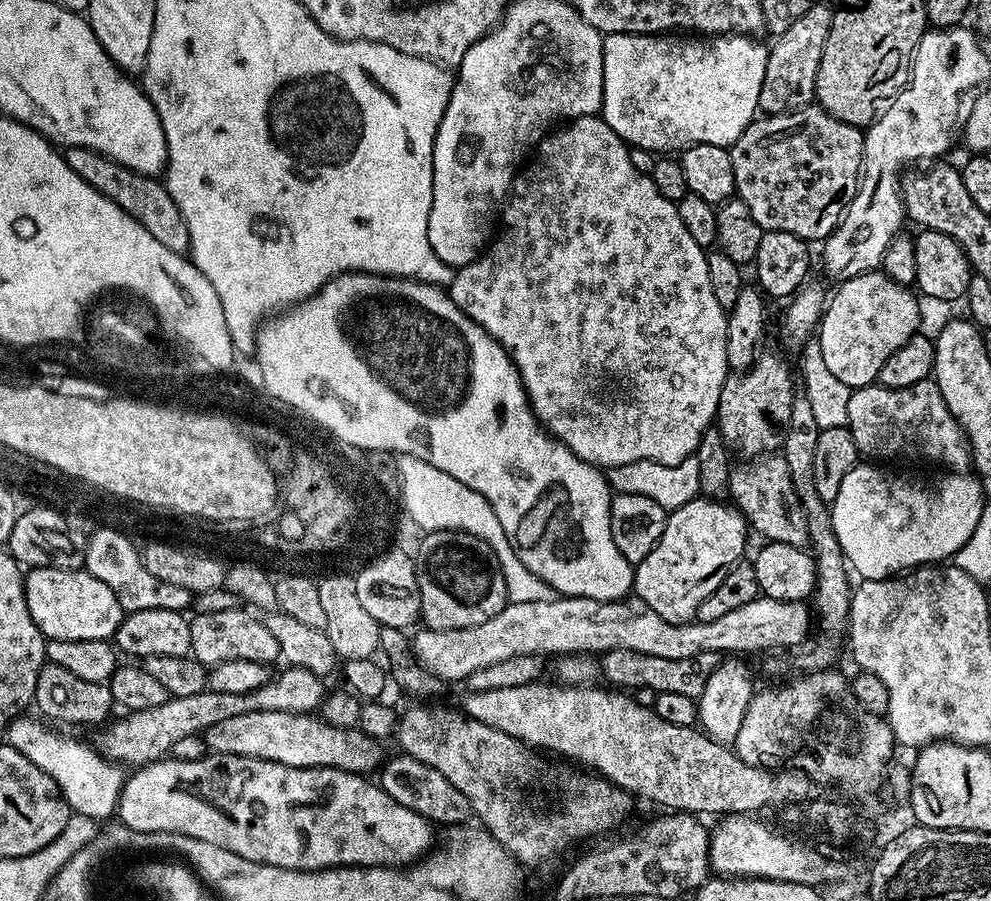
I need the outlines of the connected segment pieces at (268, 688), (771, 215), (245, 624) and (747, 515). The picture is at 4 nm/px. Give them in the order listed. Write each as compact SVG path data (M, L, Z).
M288 666L284 670L277 676L276 673L269 675L267 684L246 694L205 690L198 694L171 697L162 702L162 706L150 706L150 710L128 712L121 720L113 719L103 729L105 732L94 740L94 747L97 752L121 765L143 766L165 759L171 753L174 742L179 742L181 738L199 736L210 726L223 722L225 718L235 718L237 714L250 714L260 710L315 713L326 695L325 681L307 669Z
M813 102L806 105L805 108L799 108L793 112L761 115L753 120L750 126L746 126L746 130L742 135L730 145L730 151L732 165L734 166L734 182L736 183L735 195L742 202L746 202L746 206L750 206L750 214L754 218L754 222L758 222L758 226L762 226L765 232L785 232L786 234L794 234L798 238L809 242L815 242L815 240L823 242L840 225L844 211L850 206L854 194L860 188L860 178L864 167L864 132L859 128L855 128L852 124L834 118L825 108Z
M243 607L234 610L218 610L218 614L196 612L190 620L190 646L192 655L197 662L205 666L245 660L246 662L262 662L266 666L281 659L278 641L266 630L263 619L259 615Z
M782 454L754 456L737 463L728 479L728 496L740 509L751 531L768 542L786 542L790 546L804 548L809 543L808 511L794 490L794 478L790 478L790 466Z

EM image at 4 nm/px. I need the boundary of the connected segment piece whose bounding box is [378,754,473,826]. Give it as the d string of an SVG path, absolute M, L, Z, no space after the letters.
M396 754L393 760L385 759L378 772L378 783L387 796L394 798L394 802L402 802L406 810L422 814L422 818L426 818L433 825L463 825L473 819L472 807L470 802L466 802L466 794L462 794L462 790L457 790L447 778L442 778L438 770L409 756Z

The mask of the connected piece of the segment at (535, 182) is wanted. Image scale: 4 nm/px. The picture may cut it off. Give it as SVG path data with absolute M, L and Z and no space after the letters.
M599 115L579 116L577 120L549 131L535 145L530 159L512 180L512 190L502 208L502 227L498 235L477 260L470 261L453 275L450 295L452 301L472 321L486 329L508 351L528 391L532 413L549 437L561 440L579 460L590 462L601 470L643 460L674 466L693 455L706 429L713 427L718 398L730 375L726 362L728 313L725 308L718 306L718 298L714 298L705 249L700 248L694 238L690 238L682 218L678 218L676 201L667 200L658 194L658 186L654 186L651 175L638 170L634 162L630 162L629 145L618 138L618 134L614 134L614 130L610 130L610 126Z

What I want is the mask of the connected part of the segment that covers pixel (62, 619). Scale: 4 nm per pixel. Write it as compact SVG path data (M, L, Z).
M30 568L24 578L30 618L48 640L111 641L124 621L125 611L106 582L74 568Z

